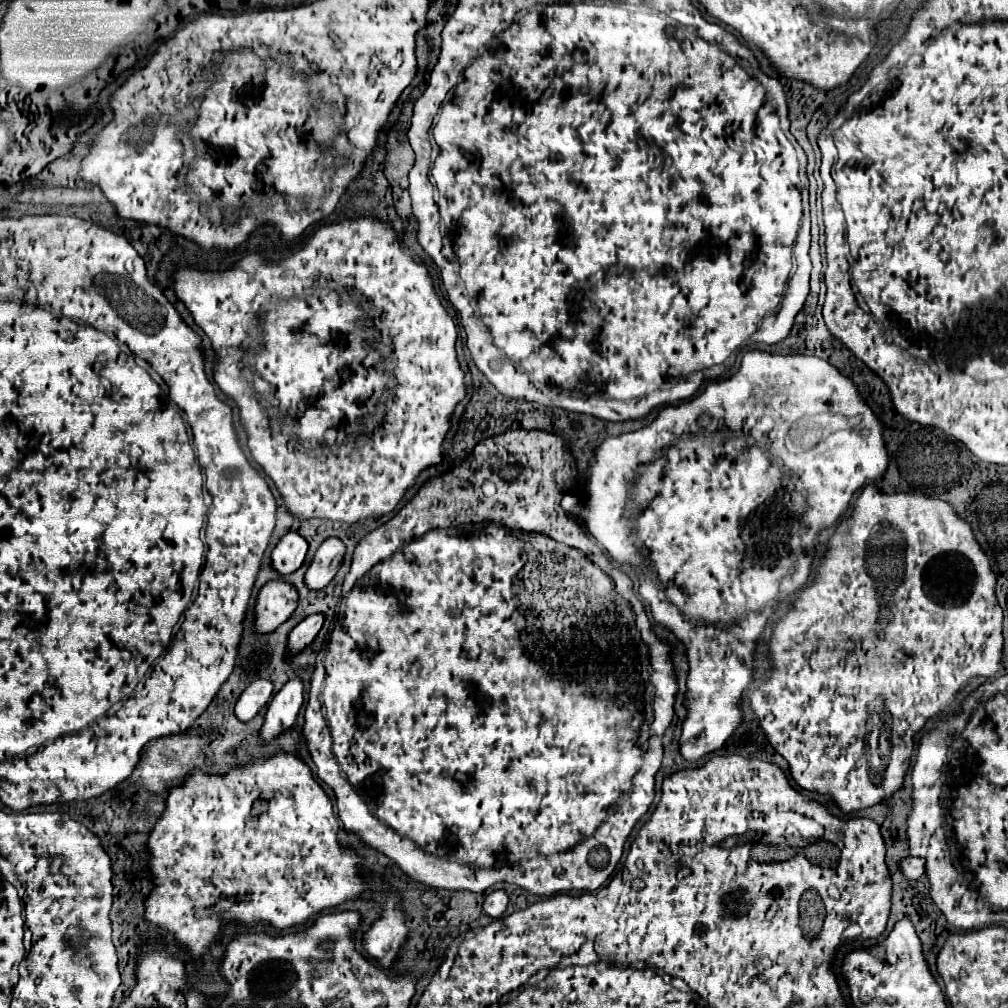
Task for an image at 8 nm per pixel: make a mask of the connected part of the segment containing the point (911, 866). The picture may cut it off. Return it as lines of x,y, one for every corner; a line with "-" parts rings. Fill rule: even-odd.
914,856
904,858
902,864
900,864
900,868
912,880
918,880
920,876
926,874
926,862
924,862
924,858
914,858

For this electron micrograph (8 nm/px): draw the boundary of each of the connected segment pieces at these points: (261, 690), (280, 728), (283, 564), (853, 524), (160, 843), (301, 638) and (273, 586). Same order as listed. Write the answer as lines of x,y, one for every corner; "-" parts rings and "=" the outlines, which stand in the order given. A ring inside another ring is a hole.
268,680
252,682
236,702
236,708
234,708
236,718
240,718
240,722
250,722
270,702
272,690
274,686
=
292,678
284,684
284,688
272,698
268,706
268,714
264,716
264,724
260,728
260,740
266,744
280,734
284,734
296,722
300,706
304,702
304,688
300,678
=
288,532
272,550
270,564
278,574
286,576
302,566
306,552
308,552
308,542
298,532
=
868,484
854,502
852,514
844,518
836,532
830,536
830,550
826,550
824,558
818,564
814,584
804,588
792,602
792,610
772,624
772,636
766,644
768,658
772,662
772,674
764,684
752,688
748,698
766,740
778,754
786,758
794,782
802,790
830,796
836,806
848,814
852,810
866,810
870,806
876,806
904,786
904,776
908,772
910,756
914,750
914,736
932,716
946,710
956,694
966,688
974,676
992,678
1002,666
1002,648
1002,608
996,598
996,574
992,572
990,558
978,544
968,522
958,516
950,502
944,502
940,498
926,498
908,492
884,494
874,484
=
280,752
266,762
236,768
226,776
206,776
202,772
194,772
184,786
170,790
166,812
162,818
158,818
148,838
150,872
156,888
146,900
144,916
148,922
158,926
158,910
172,910
172,914
168,912
164,916
166,924
160,928
172,932
178,944
184,948
192,948
192,956
206,954
220,932
220,916
206,912
200,914
200,910
212,910
220,896
234,898
246,892
252,894
248,902
236,908
234,914
226,914
228,918
236,918
246,926
254,926
258,920
264,920
278,930
302,924
310,918
312,908
314,912
318,912
318,908
332,908
348,898
360,896
366,890
366,880
360,876
362,858
354,850
342,848
336,832
336,816
332,812
330,798
312,778
310,768
292,754
-
255,800
264,800
268,808
258,820
252,818
-
346,864
350,864
350,870
344,872
=
312,614
312,616
304,618
300,624
296,624
292,628
292,632
288,634
286,658
292,658
292,656
300,654
316,638
322,624
324,624
324,614
=
268,582
254,606
254,634
270,634
284,624
298,606
298,592
286,582

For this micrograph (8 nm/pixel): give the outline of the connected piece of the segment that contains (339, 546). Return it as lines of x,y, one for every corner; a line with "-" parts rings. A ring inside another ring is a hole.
328,538
316,552
312,564
308,566
304,574
304,584
310,590
322,590
328,586
328,582
334,578
334,574
340,568
342,556
346,552
346,546
338,538

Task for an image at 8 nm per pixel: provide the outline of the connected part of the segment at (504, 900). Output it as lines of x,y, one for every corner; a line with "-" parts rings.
494,890
484,900
484,912
490,918
500,918
508,906
508,894
504,890

